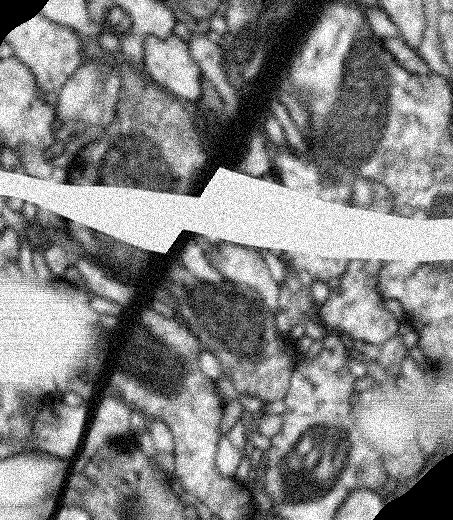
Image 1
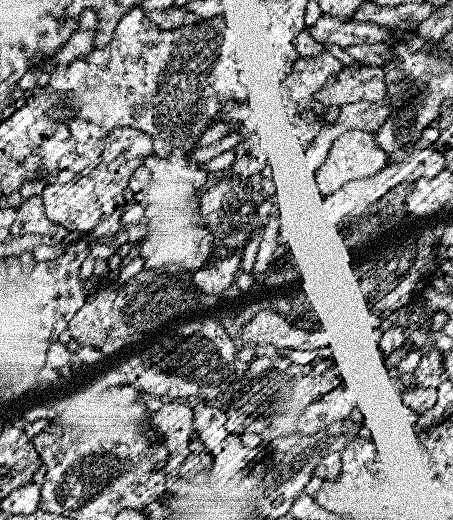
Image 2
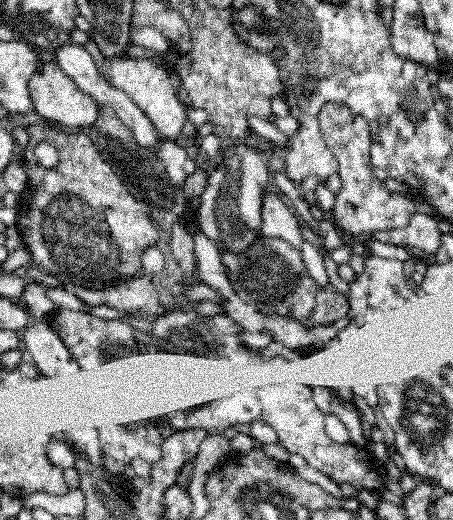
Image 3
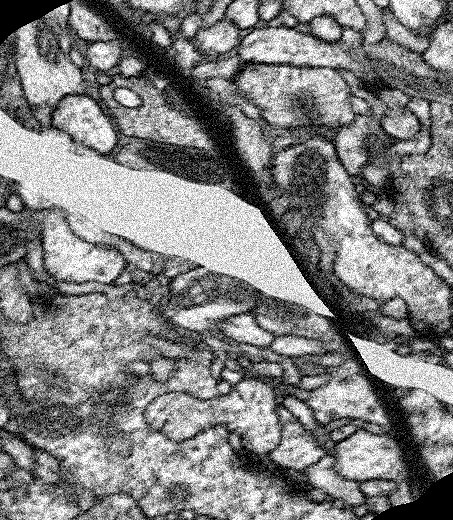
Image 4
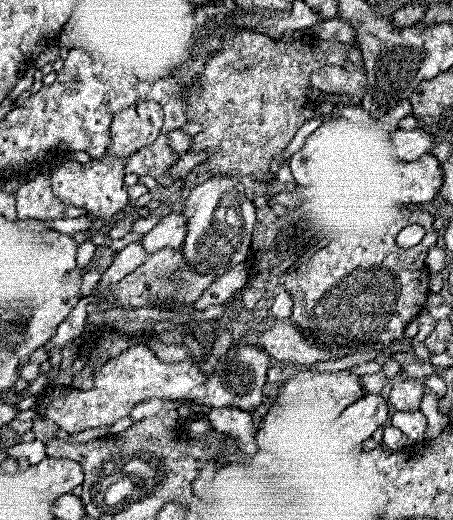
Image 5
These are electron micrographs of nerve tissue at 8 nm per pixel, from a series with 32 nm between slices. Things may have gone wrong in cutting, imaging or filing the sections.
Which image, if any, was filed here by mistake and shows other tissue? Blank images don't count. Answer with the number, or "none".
none

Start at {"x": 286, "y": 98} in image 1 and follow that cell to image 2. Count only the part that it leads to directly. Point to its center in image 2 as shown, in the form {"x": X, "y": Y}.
{"x": 213, "y": 135}

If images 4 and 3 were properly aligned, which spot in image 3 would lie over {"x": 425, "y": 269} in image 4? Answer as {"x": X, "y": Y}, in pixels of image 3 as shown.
{"x": 308, "y": 460}

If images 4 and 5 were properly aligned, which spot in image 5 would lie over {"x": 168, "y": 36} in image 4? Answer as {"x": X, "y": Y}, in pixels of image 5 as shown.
{"x": 440, "y": 365}

